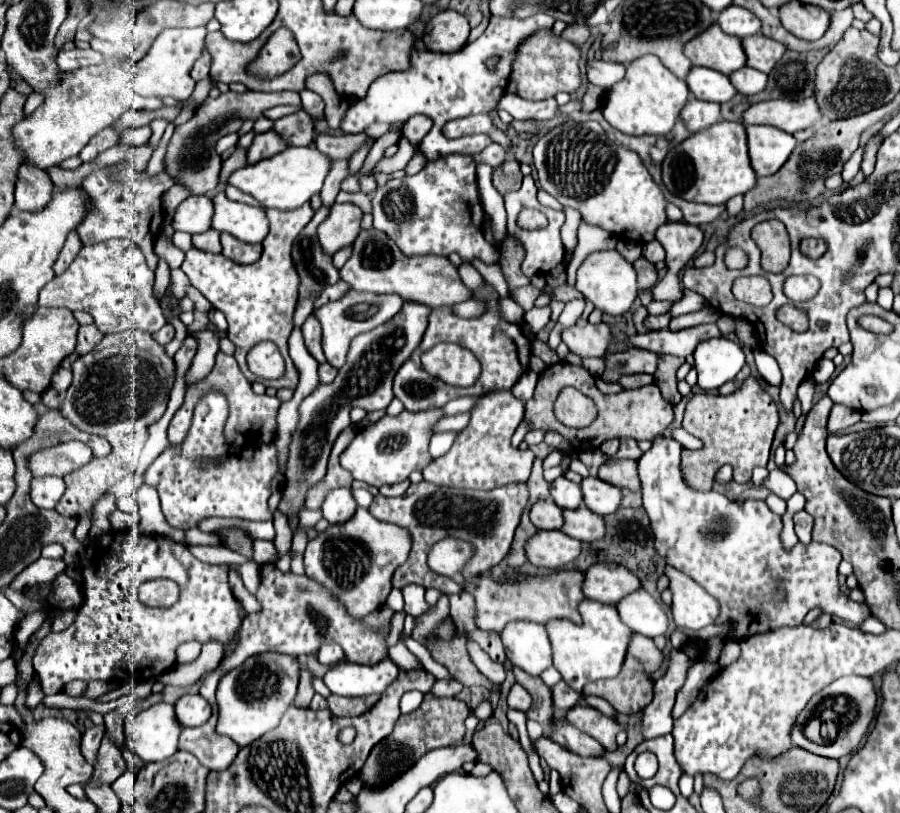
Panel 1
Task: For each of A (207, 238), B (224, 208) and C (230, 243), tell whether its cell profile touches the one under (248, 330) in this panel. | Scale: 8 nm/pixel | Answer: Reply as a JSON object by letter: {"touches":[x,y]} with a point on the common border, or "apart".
{"A":{"touches":[205,250]},"B":{"touches":[268,224]},"C":{"touches":[242,263]}}

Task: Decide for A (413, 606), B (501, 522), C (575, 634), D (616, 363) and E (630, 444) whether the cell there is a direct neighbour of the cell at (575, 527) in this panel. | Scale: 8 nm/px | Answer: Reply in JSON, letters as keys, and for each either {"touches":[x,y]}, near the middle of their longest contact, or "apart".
{"A":"apart","B":"apart","C":"apart","D":"apart","E":"apart"}

